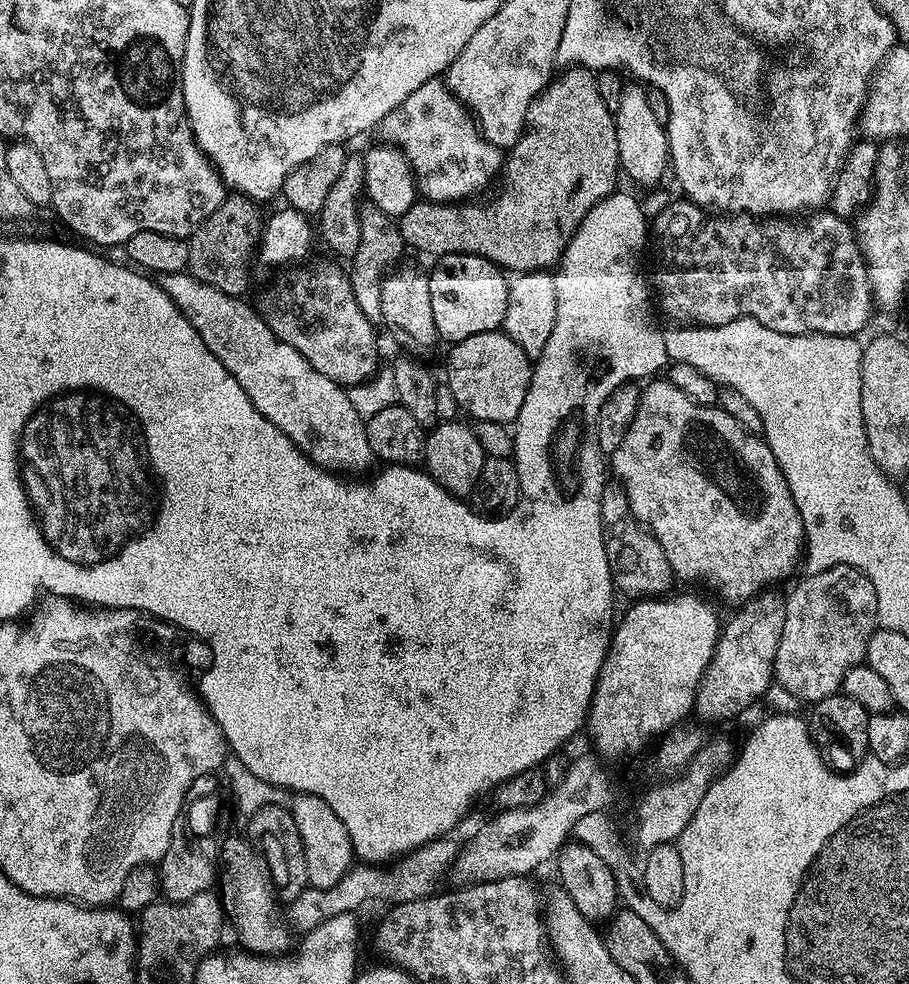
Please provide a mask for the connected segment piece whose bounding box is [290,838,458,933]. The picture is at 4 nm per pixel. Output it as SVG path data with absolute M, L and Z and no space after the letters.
M451 839L432 840L429 844L417 848L415 852L399 859L391 866L353 866L330 888L309 887L298 898L290 901L292 918L300 927L301 933L317 928L326 918L338 918L338 914L359 913L363 904L371 900L389 900L389 905L405 904L408 900L417 900L433 895L441 887L444 875L453 870L458 860L457 849L452 849Z

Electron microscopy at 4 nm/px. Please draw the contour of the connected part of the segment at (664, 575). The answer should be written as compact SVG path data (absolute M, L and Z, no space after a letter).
M605 483L600 499L600 521L604 527L606 558L615 591L632 596L628 598L654 598L667 593L671 589L668 587L674 584L674 577L670 562L666 562L666 550L662 550L658 538L654 538L652 529L632 513L623 484Z

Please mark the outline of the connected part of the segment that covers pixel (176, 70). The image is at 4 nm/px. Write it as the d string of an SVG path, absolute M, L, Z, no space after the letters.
M138 34L132 40L126 40L126 44L122 48L108 50L108 58L110 58L110 68L112 68L120 94L134 108L158 110L164 106L164 110L168 110L168 112L164 112L164 118L166 118L166 114L174 114L174 102L178 102L178 106L184 106L184 91L180 89L180 72L184 69L184 54L172 54L160 38Z

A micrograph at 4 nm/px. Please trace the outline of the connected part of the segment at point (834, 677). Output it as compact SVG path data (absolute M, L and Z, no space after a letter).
M848 564L829 565L816 575L805 575L794 590L785 597L786 617L775 654L773 679L804 704L835 696L842 687L847 672L865 661L867 644L877 629L877 596L873 584L859 568Z

